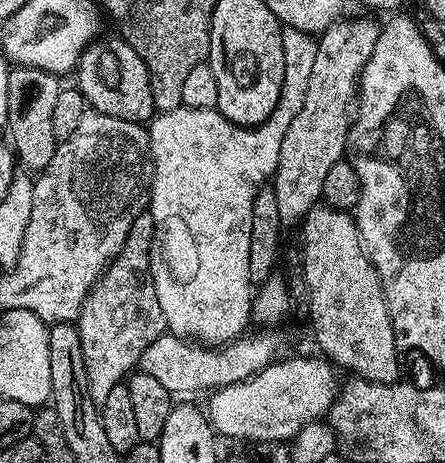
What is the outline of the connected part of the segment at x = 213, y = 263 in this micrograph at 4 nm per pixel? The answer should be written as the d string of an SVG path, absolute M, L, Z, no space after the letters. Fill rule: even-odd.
M291 28L282 29L284 83L274 112L262 126L236 126L226 121L217 109L203 110L185 105L157 113L151 119L147 131L152 189L148 195L147 213L152 216L156 231L150 252L150 272L154 296L158 296L158 304L162 307L167 333L217 348L227 346L249 329L254 293L250 276L254 196L275 175L286 128L290 128L294 116L298 116L306 101L314 56L318 56L316 44L317 39L311 34Z

